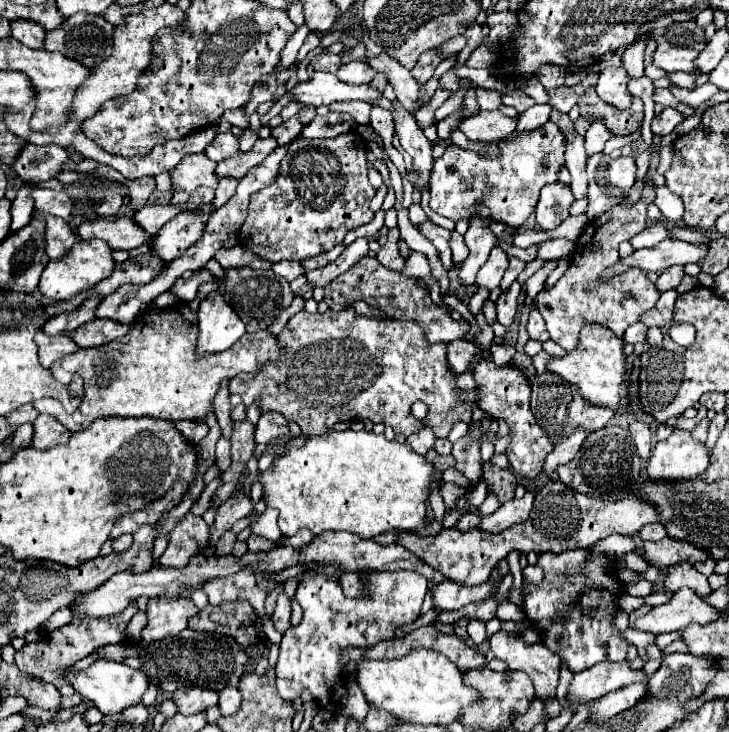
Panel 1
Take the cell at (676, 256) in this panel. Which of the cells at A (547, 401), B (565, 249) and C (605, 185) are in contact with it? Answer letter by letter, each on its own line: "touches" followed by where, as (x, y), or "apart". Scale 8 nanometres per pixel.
A: apart
B: apart
C: apart

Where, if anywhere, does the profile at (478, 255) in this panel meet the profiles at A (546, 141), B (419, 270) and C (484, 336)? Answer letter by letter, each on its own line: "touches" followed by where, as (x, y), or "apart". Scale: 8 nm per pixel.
A: touches (485, 206)
B: apart
C: apart

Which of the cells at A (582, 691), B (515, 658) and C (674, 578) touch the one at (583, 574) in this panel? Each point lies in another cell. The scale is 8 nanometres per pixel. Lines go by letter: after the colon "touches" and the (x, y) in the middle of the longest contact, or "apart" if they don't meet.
A: touches (600, 662)
B: touches (552, 651)
C: apart

